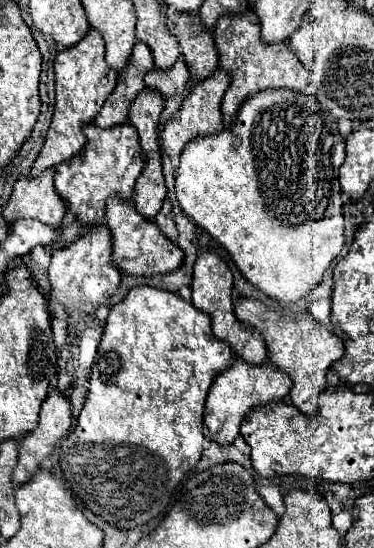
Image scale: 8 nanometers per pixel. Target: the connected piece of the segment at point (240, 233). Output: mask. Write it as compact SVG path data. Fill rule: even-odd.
M265 89L241 103L231 127L225 127L217 135L199 135L191 139L187 147L183 147L181 163L175 175L175 193L185 215L191 217L193 223L205 229L215 241L219 241L229 251L241 275L247 281L251 281L257 289L261 289L265 295L277 299L283 307L289 307L297 303L299 299L303 299L321 281L331 261L343 249L343 243L345 243L343 227L345 225L343 225L343 213L341 213L343 203L341 203L341 187L339 187L339 167L343 165L343 159L345 159L345 139L337 129L337 119L327 109L319 107L319 101L315 95L305 93L305 91L289 91L289 89Z

